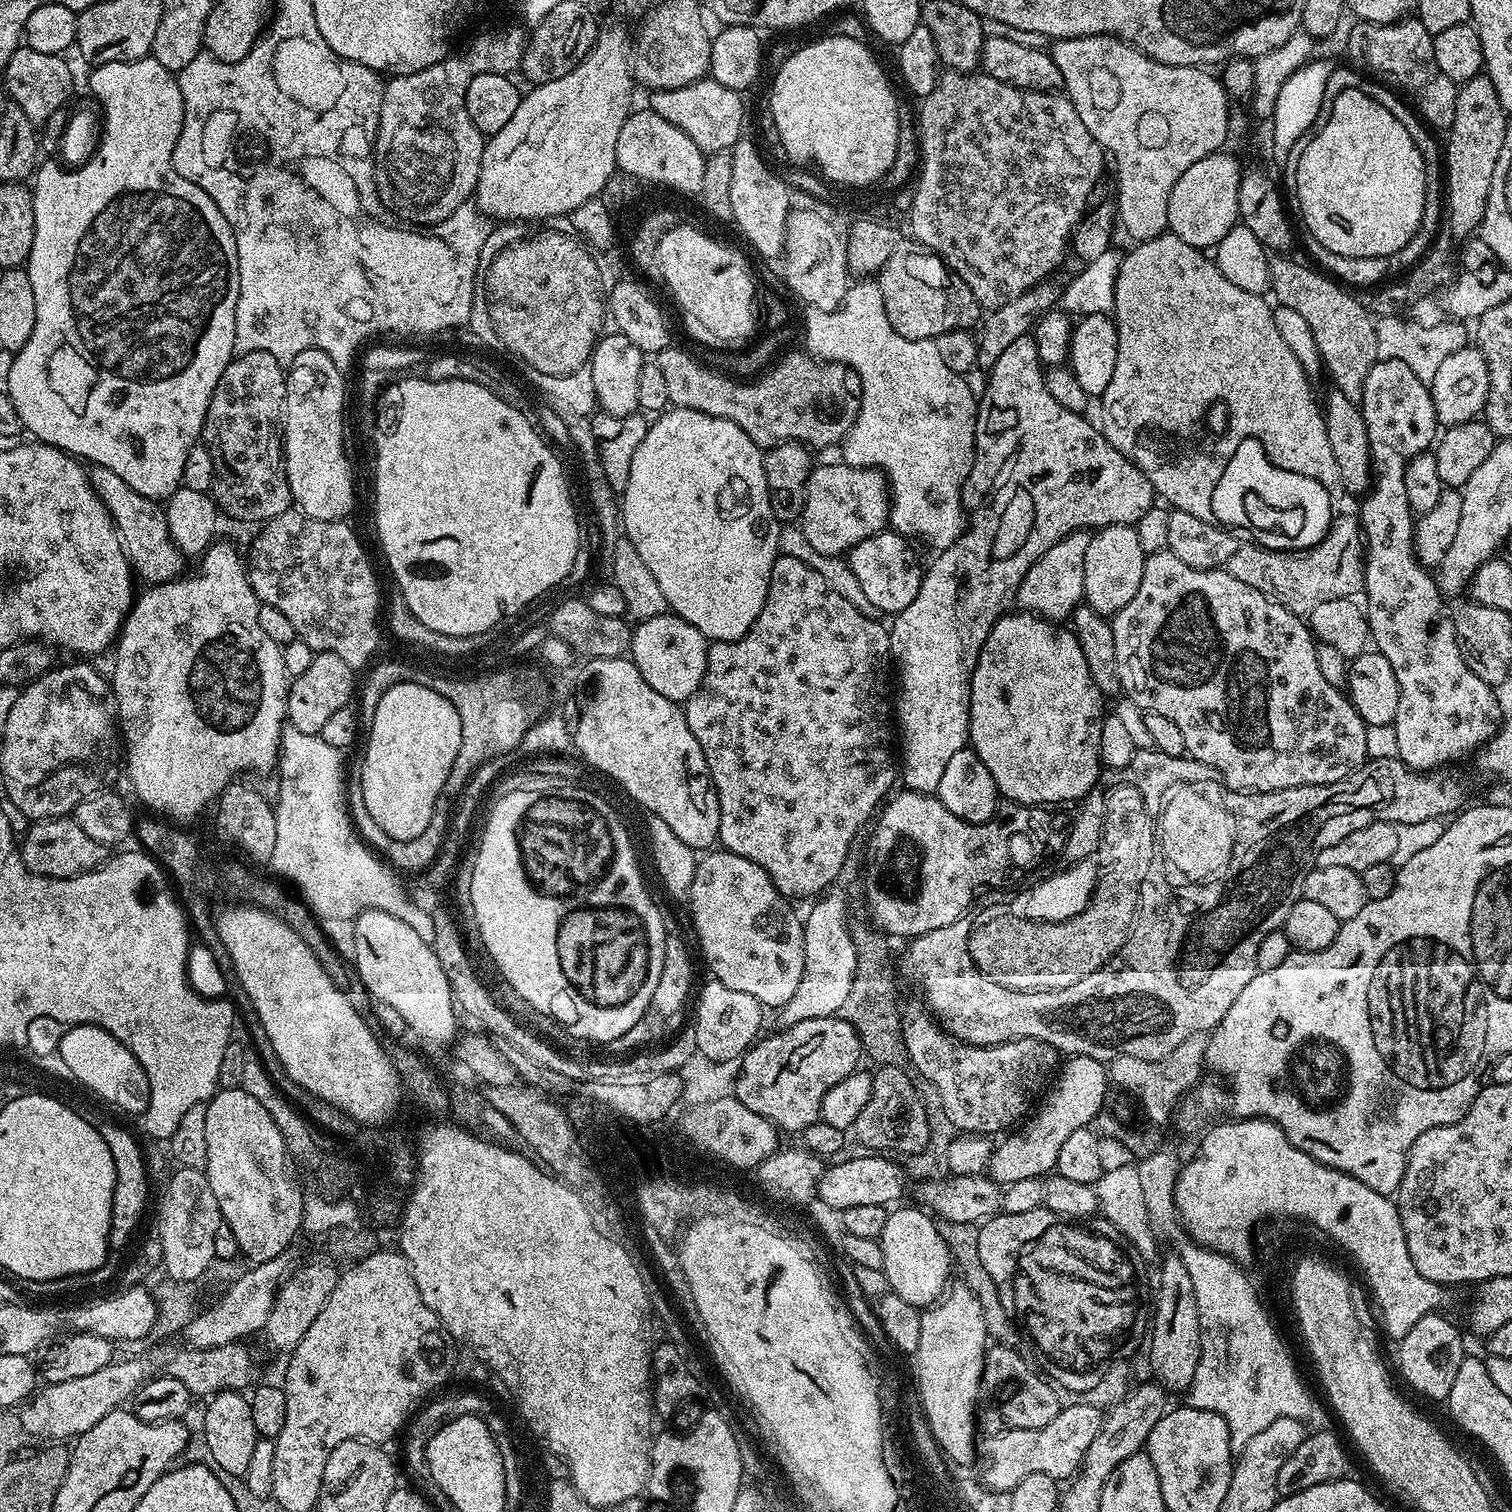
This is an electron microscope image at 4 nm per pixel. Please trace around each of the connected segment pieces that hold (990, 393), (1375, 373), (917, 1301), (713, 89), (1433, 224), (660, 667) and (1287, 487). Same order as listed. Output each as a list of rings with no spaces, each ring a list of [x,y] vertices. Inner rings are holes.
[[[1031,335],[1015,339],[1002,355],[998,362],[987,373],[988,389],[979,393],[978,407],[976,409],[976,461],[972,464],[970,474],[964,483],[964,489],[960,491],[960,500],[964,504],[964,514],[967,520],[963,534],[958,537],[949,548],[943,549],[940,556],[932,565],[923,569],[920,577],[920,589],[914,594],[914,602],[906,606],[906,610],[895,613],[893,624],[890,624],[888,637],[892,643],[891,659],[894,668],[900,671],[900,693],[894,696],[894,720],[898,725],[898,772],[902,777],[903,787],[910,792],[927,792],[935,794],[938,790],[938,782],[942,782],[942,773],[950,763],[950,758],[958,754],[969,743],[968,723],[970,722],[970,694],[972,693],[972,671],[976,669],[976,663],[980,657],[982,646],[990,634],[990,630],[996,625],[1005,611],[1004,603],[1010,600],[1016,587],[1022,582],[1026,570],[1050,550],[1062,538],[1066,538],[1077,530],[1099,530],[1115,524],[1135,525],[1154,506],[1154,489],[1152,484],[1144,476],[1138,466],[1132,464],[1119,450],[1104,436],[1099,427],[1096,428],[1081,413],[1066,410],[1058,402],[1054,402],[1054,394],[1046,390],[1044,381],[1045,369],[1038,358],[1038,346]]]
[[[1377,360],[1376,365],[1370,370],[1370,374],[1366,374],[1366,386],[1362,386],[1362,398],[1359,400],[1360,409],[1366,418],[1366,434],[1370,442],[1370,454],[1372,455],[1372,475],[1374,477],[1374,487],[1363,497],[1364,500],[1360,504],[1360,512],[1358,511],[1358,519],[1360,521],[1360,531],[1364,538],[1364,586],[1362,596],[1368,599],[1366,603],[1366,615],[1368,618],[1368,630],[1370,633],[1371,643],[1374,645],[1375,651],[1380,652],[1386,658],[1386,662],[1390,662],[1390,667],[1394,670],[1394,675],[1398,678],[1399,700],[1398,714],[1395,715],[1393,728],[1397,735],[1398,758],[1403,761],[1412,771],[1435,771],[1442,767],[1451,765],[1450,762],[1456,762],[1464,759],[1469,755],[1471,757],[1482,748],[1499,728],[1502,719],[1502,711],[1500,712],[1500,704],[1497,696],[1494,694],[1495,689],[1488,683],[1482,682],[1482,678],[1478,678],[1478,674],[1474,674],[1474,670],[1470,670],[1470,666],[1466,666],[1466,662],[1462,658],[1462,650],[1458,646],[1458,638],[1456,637],[1456,621],[1444,609],[1446,603],[1445,597],[1436,585],[1433,573],[1429,569],[1423,568],[1418,562],[1418,558],[1412,552],[1414,550],[1414,513],[1410,502],[1406,498],[1406,482],[1404,474],[1406,466],[1410,462],[1410,458],[1414,458],[1418,454],[1429,451],[1433,447],[1434,441],[1438,436],[1438,425],[1436,423],[1436,415],[1434,414],[1434,402],[1432,401],[1432,393],[1429,385],[1423,384],[1418,378],[1418,374],[1414,374],[1414,370],[1410,370],[1410,366],[1406,366],[1406,362],[1398,362],[1397,360]]]
[[[893,1207],[889,1211],[886,1226],[880,1235],[883,1271],[893,1293],[923,1310],[945,1295],[950,1284],[948,1275],[954,1272],[954,1259],[947,1243],[942,1240],[937,1221],[927,1211],[919,1207],[900,1207]]]
[[[705,78],[694,82],[690,86],[682,86],[674,90],[652,90],[647,95],[647,107],[654,114],[658,114],[658,118],[666,118],[666,122],[670,122],[670,126],[678,126],[678,130],[682,130],[682,134],[686,134],[686,138],[690,138],[690,142],[694,142],[694,146],[701,148],[705,154],[710,152],[727,152],[745,135],[745,97],[741,93],[730,90],[730,86],[722,86],[722,82]]]
[[[1377,82],[1376,92],[1370,93],[1368,96],[1374,98],[1374,102],[1386,106],[1386,110],[1390,114],[1394,114],[1394,118],[1398,122],[1402,122],[1402,126],[1410,134],[1412,144],[1418,146],[1422,167],[1426,170],[1426,198],[1424,199],[1424,209],[1420,215],[1420,225],[1414,234],[1414,238],[1410,238],[1410,242],[1406,242],[1406,246],[1402,246],[1402,250],[1397,252],[1394,257],[1395,263],[1400,263],[1402,266],[1401,269],[1407,270],[1424,257],[1426,250],[1432,244],[1432,240],[1435,238],[1436,233],[1441,231],[1442,228],[1442,209],[1446,204],[1446,196],[1444,193],[1446,185],[1442,179],[1442,148],[1441,145],[1436,145],[1435,138],[1431,136],[1433,133],[1430,131],[1429,125],[1425,124],[1423,119],[1421,119],[1421,117],[1417,115],[1417,113],[1413,111],[1413,109],[1409,107],[1391,87]]]
[[[667,611],[661,616],[639,621],[632,628],[630,659],[634,666],[638,666],[638,674],[642,674],[642,678],[662,694],[662,698],[686,702],[704,681],[708,669],[708,646],[709,641],[697,628],[690,626],[690,622]]]
[[[1256,439],[1252,443],[1247,441],[1242,441],[1242,443],[1246,450],[1240,450],[1236,454],[1238,458],[1234,458],[1234,466],[1230,462],[1230,466],[1224,472],[1224,476],[1230,476],[1230,480],[1226,478],[1226,484],[1234,484],[1234,492],[1222,492],[1222,494],[1214,492],[1213,503],[1216,515],[1219,517],[1217,524],[1232,530],[1232,522],[1252,522],[1252,516],[1256,516],[1256,528],[1262,534],[1255,540],[1255,543],[1262,545],[1263,548],[1270,548],[1277,552],[1298,552],[1313,548],[1327,534],[1328,527],[1332,525],[1334,515],[1334,509],[1332,509],[1333,489],[1326,487],[1322,482],[1317,482],[1317,480],[1304,480],[1304,478],[1298,478],[1288,470],[1276,467],[1276,464],[1270,462],[1269,458],[1265,456],[1261,443]],[[1246,468],[1252,474],[1250,482],[1248,482],[1250,486],[1240,486],[1240,484],[1236,486],[1238,480],[1240,482],[1246,480]],[[1260,520],[1268,520],[1268,524],[1258,526]]]

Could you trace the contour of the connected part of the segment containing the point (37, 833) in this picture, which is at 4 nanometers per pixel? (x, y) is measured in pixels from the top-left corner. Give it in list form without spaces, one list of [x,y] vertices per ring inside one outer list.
[[[61,818],[37,820],[29,823],[18,844],[20,861],[36,876],[48,876],[52,880],[69,880],[72,876],[81,876],[99,868],[109,859],[110,852],[105,845],[94,842],[78,826],[75,819]]]

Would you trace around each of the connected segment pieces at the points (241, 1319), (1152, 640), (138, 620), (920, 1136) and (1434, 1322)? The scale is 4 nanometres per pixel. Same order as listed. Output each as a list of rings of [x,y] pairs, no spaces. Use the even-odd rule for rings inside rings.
[[[287,1255],[274,1258],[270,1262],[254,1264],[248,1274],[227,1285],[223,1289],[224,1297],[213,1308],[208,1308],[204,1313],[194,1315],[188,1327],[183,1330],[182,1336],[193,1348],[217,1348],[227,1344],[235,1344],[243,1341],[244,1336],[254,1332],[264,1332],[266,1322],[270,1318],[270,1310],[274,1306],[276,1291],[280,1289],[280,1282],[289,1271],[290,1263]]]
[[[1167,550],[1162,552],[1153,552],[1145,555],[1144,569],[1142,570],[1142,583],[1138,585],[1138,594],[1134,594],[1134,598],[1130,598],[1130,602],[1126,602],[1126,606],[1122,606],[1122,610],[1111,617],[1112,629],[1114,630],[1114,650],[1118,650],[1118,674],[1120,675],[1121,689],[1126,693],[1127,699],[1133,700],[1138,707],[1144,712],[1153,712],[1154,714],[1162,714],[1165,718],[1170,718],[1170,722],[1178,725],[1178,730],[1182,730],[1182,738],[1186,738],[1186,753],[1199,763],[1210,766],[1219,779],[1225,780],[1229,784],[1232,792],[1273,792],[1274,790],[1286,790],[1287,788],[1301,788],[1302,786],[1318,786],[1319,784],[1333,784],[1342,778],[1346,778],[1351,772],[1363,766],[1369,759],[1366,750],[1366,730],[1368,725],[1364,723],[1363,718],[1358,714],[1358,710],[1354,710],[1352,701],[1337,685],[1326,682],[1322,669],[1318,666],[1318,654],[1316,653],[1317,641],[1314,639],[1307,623],[1297,613],[1291,612],[1289,608],[1284,608],[1277,600],[1271,600],[1266,594],[1262,594],[1258,590],[1254,590],[1250,586],[1246,586],[1246,582],[1238,582],[1238,578],[1234,578],[1227,570],[1211,568],[1209,572],[1206,570],[1198,570],[1186,566],[1186,562],[1182,562],[1182,558],[1178,558],[1174,553]]]
[[[213,542],[209,544],[208,551],[199,557],[198,564],[200,573],[197,576],[185,575],[183,578],[168,580],[165,584],[153,584],[145,587],[146,590],[141,596],[139,593],[135,597],[114,645],[116,665],[110,677],[112,692],[116,696],[116,714],[122,733],[122,748],[126,753],[126,780],[128,776],[137,798],[148,807],[146,809],[176,822],[184,822],[182,820],[198,815],[208,803],[211,805],[220,793],[239,777],[236,776],[239,772],[264,772],[271,764],[273,767],[280,754],[280,735],[286,727],[288,711],[289,681],[284,674],[282,648],[281,645],[270,642],[270,637],[262,631],[262,626],[258,626],[258,610],[261,603],[250,586],[241,553],[239,556],[232,544]]]
[[[884,1064],[872,1072],[872,1090],[870,1102],[862,1114],[858,1114],[854,1125],[856,1140],[865,1144],[865,1149],[876,1154],[894,1154],[901,1152],[904,1156],[912,1156],[929,1147],[932,1139],[932,1121],[930,1108],[920,1097],[916,1084],[896,1064]],[[925,1104],[925,1105],[924,1105]]]
[[[1429,1314],[1418,1318],[1414,1326],[1398,1342],[1400,1348],[1400,1372],[1404,1380],[1416,1392],[1429,1396],[1432,1400],[1447,1401],[1450,1386],[1458,1375],[1458,1366],[1462,1366],[1466,1355],[1464,1340],[1460,1332],[1441,1314]]]

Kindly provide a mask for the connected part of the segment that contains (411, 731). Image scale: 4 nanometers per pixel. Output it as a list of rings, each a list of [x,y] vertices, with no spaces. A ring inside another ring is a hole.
[[[395,684],[376,703],[369,728],[372,729],[368,732],[368,745],[364,748],[364,765],[358,776],[366,810],[370,810],[370,818],[374,818],[374,822],[378,822],[378,826],[382,826],[390,838],[418,838],[422,830],[430,826],[430,816],[438,812],[436,803],[444,796],[450,766],[454,766],[458,746],[462,746],[462,722],[458,718],[458,710],[454,710],[452,703],[432,688],[417,684]]]

